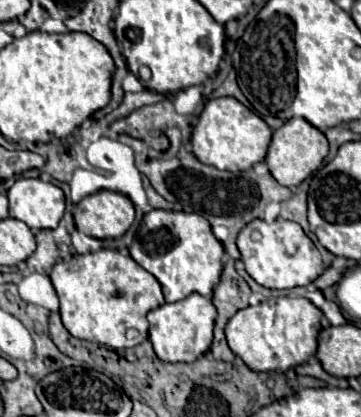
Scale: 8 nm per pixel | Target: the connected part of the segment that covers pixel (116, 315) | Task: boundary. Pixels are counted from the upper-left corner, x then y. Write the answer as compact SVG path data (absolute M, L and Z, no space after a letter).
M110 248L62 260L50 270L50 280L60 298L64 328L76 338L110 348L132 348L144 342L149 333L146 314L164 304L160 282L130 256Z

